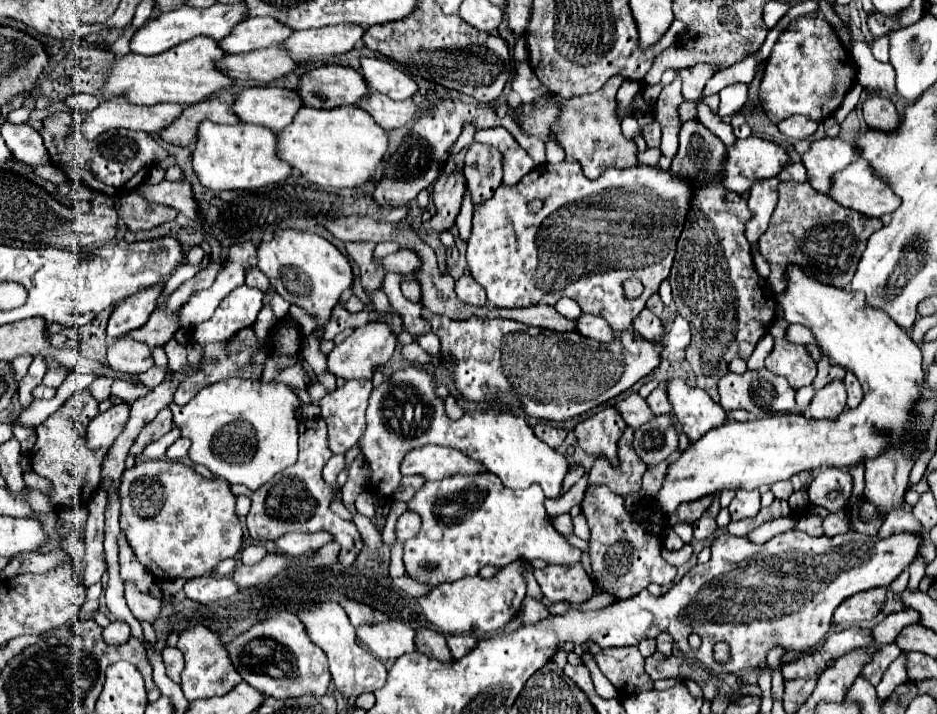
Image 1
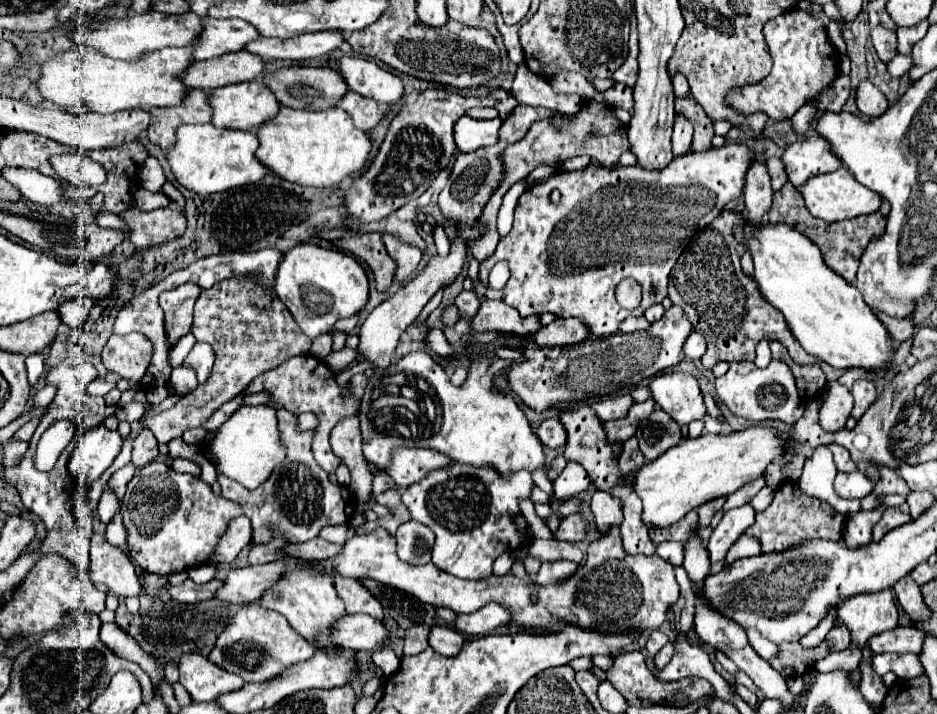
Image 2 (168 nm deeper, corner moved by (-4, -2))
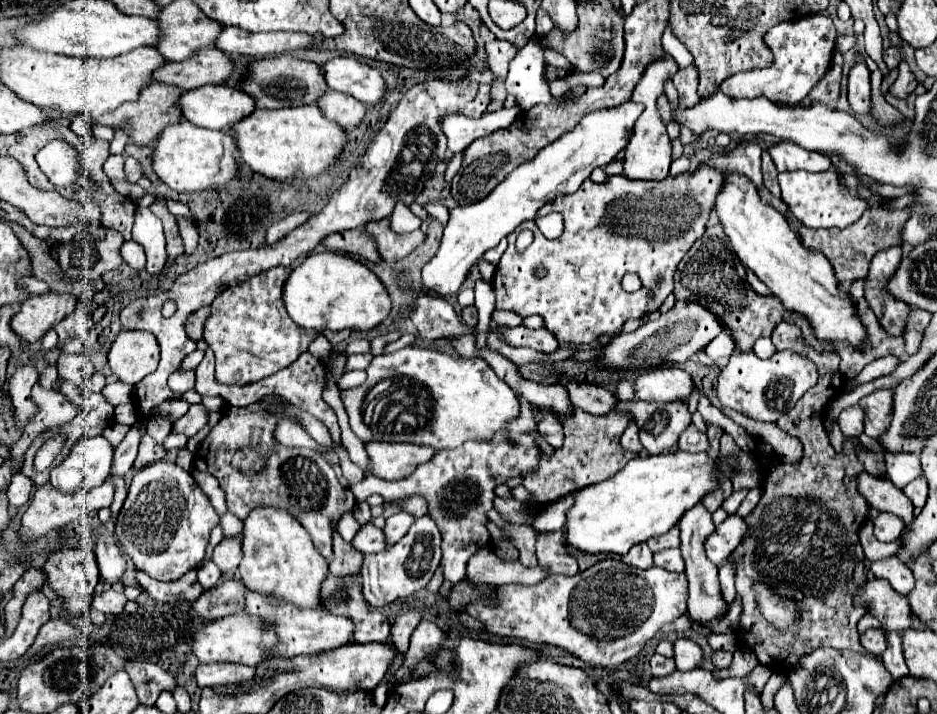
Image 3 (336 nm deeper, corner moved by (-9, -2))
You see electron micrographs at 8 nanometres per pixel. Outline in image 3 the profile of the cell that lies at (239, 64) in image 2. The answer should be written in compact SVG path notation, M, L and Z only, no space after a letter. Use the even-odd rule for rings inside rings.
M205 47L203 51L199 51L199 55L195 55L195 59L165 63L165 67L155 71L153 79L191 91L203 85L225 83L231 77L233 69L233 59L227 53L215 47Z

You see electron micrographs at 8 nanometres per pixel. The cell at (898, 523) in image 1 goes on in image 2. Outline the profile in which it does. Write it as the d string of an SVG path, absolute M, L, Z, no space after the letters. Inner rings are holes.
M888 507L888 509L884 511L882 519L880 519L880 521L874 525L874 529L872 529L872 541L880 541L888 531L892 531L892 529L904 525L904 523L910 523L910 521L912 521L910 515L902 513L900 509Z

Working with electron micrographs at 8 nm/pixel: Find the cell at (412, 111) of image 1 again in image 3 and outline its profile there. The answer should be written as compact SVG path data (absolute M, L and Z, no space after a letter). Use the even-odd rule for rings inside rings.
M327 91L319 101L319 109L327 115L327 119L339 123L343 129L355 129L367 113L367 105L357 101L355 97L341 91Z

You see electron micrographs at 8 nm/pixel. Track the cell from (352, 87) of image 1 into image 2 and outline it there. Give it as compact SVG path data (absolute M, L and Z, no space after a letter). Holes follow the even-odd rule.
M284 67L274 73L264 75L266 87L270 87L272 95L278 99L280 105L292 107L292 109L308 109L308 111L326 111L334 107L334 103L346 95L348 85L340 77L338 71L330 67Z

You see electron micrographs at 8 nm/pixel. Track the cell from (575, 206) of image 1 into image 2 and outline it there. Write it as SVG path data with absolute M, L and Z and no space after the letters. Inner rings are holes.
M728 143L728 145L722 145L718 149L708 149L704 153L688 153L688 155L682 155L682 157L676 157L672 159L672 163L662 169L662 171L646 171L642 167L602 167L598 163L590 163L590 167L582 169L582 171L570 171L570 173L558 173L554 177L550 177L546 183L542 185L536 185L532 191L526 191L520 201L518 201L518 207L514 211L514 227L512 231L500 239L498 247L496 247L496 253L486 259L484 263L480 263L480 281L482 283L488 283L488 273L490 269L494 267L494 263L498 261L508 261L510 263L510 279L508 283L504 285L504 289L500 291L486 291L486 299L498 299L498 301L504 301L506 305L514 307L522 317L528 317L528 315L538 315L538 313L554 313L556 317L576 317L576 319L582 319L586 323L586 327L590 329L590 335L592 337L608 337L608 335L616 335L618 333L618 325L622 319L626 319L628 315L644 315L644 311L650 307L650 305L656 305L656 303L662 303L662 299L666 297L666 285L668 285L668 273L672 271L676 259L680 257L680 253L686 249L688 241L692 239L692 235L706 227L710 221L714 221L714 217L718 217L722 213L722 207L726 203L730 203L732 199L740 197L742 195L742 187L744 187L744 177L746 177L746 171L752 163L754 155L750 153L750 149L746 145L736 145L736 143ZM558 189L560 191L560 201L558 203L550 203L550 193ZM656 193L658 193L658 199L656 199ZM652 199L656 199L652 203ZM654 205L656 205L656 213L654 213ZM650 207L652 207L652 213L650 213ZM626 277L632 277L636 279L640 285L642 285L642 305L634 311L626 311L622 309L618 303L616 303L616 297L614 297L614 289L616 285L626 279ZM656 285L658 293L652 295L650 293L650 287Z

